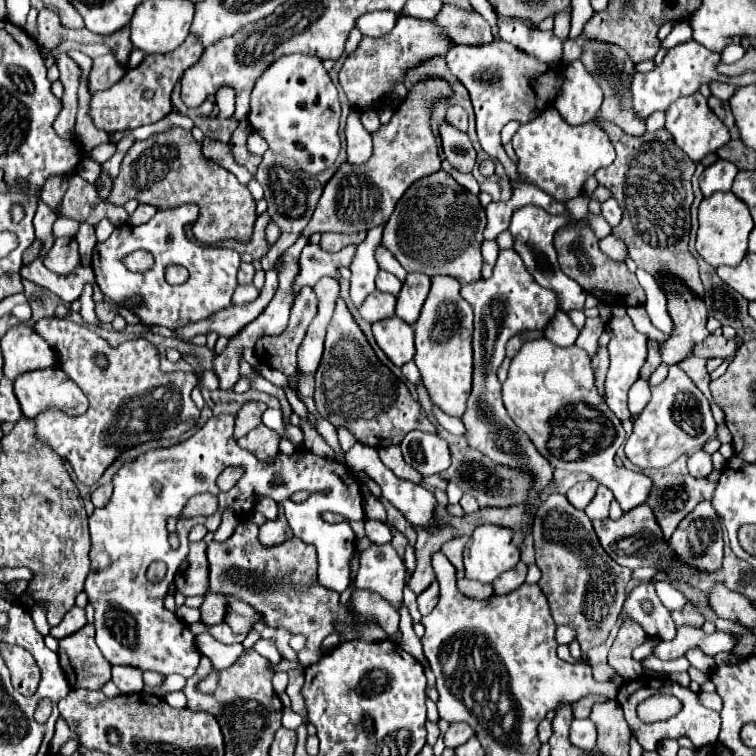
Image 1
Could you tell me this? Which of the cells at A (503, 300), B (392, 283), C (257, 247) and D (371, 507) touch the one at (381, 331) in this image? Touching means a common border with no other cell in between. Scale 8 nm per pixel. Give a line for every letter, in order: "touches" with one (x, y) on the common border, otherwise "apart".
A: apart
B: apart
C: apart
D: apart

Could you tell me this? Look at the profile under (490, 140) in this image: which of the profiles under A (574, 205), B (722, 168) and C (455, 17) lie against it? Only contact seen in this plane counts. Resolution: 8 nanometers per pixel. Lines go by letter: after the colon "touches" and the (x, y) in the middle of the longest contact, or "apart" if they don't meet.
A: apart
B: apart
C: touches (474, 45)

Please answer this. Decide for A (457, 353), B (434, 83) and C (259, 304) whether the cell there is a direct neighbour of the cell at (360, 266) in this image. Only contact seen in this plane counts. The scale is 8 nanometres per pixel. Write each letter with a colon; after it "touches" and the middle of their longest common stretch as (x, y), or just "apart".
A: apart
B: touches (375, 226)
C: apart

